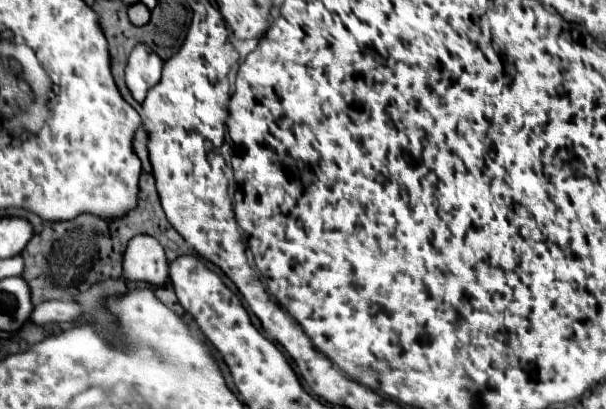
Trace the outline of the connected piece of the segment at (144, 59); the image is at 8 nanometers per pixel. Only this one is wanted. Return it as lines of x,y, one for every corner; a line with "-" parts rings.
137,45
125,67
125,85
137,103
143,103
147,89
161,79
163,61
145,45

